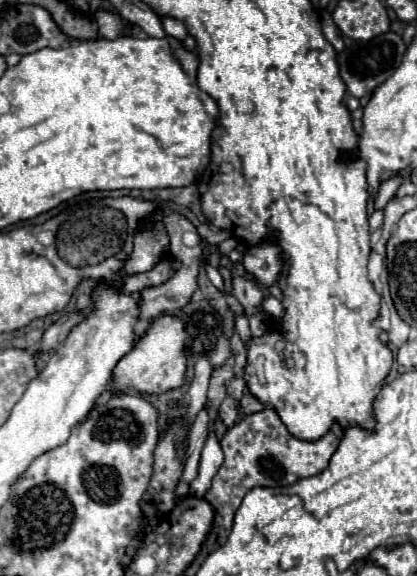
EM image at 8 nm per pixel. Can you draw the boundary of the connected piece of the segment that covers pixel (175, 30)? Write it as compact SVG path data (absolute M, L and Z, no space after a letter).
M163 16L163 18L161 18L161 24L163 24L163 30L165 30L169 36L175 36L175 38L179 38L179 40L185 40L187 28L185 28L185 24L183 24L181 20L171 18L171 16Z

